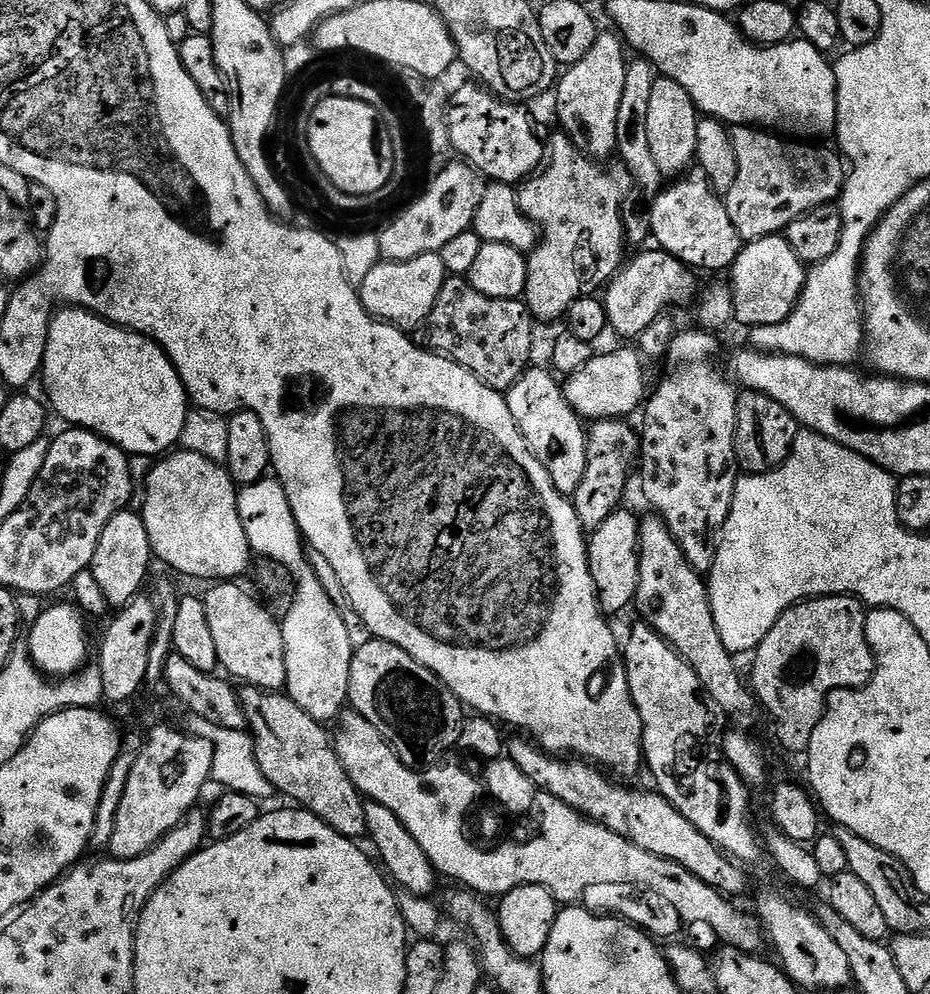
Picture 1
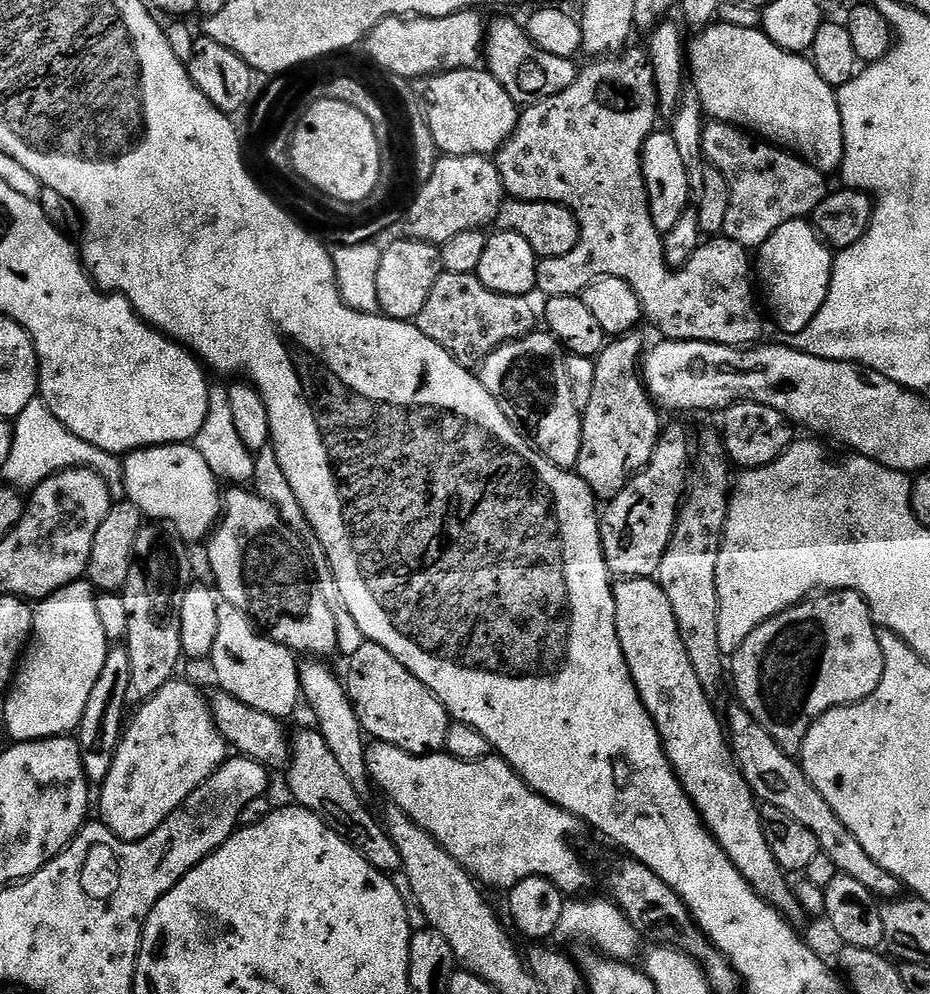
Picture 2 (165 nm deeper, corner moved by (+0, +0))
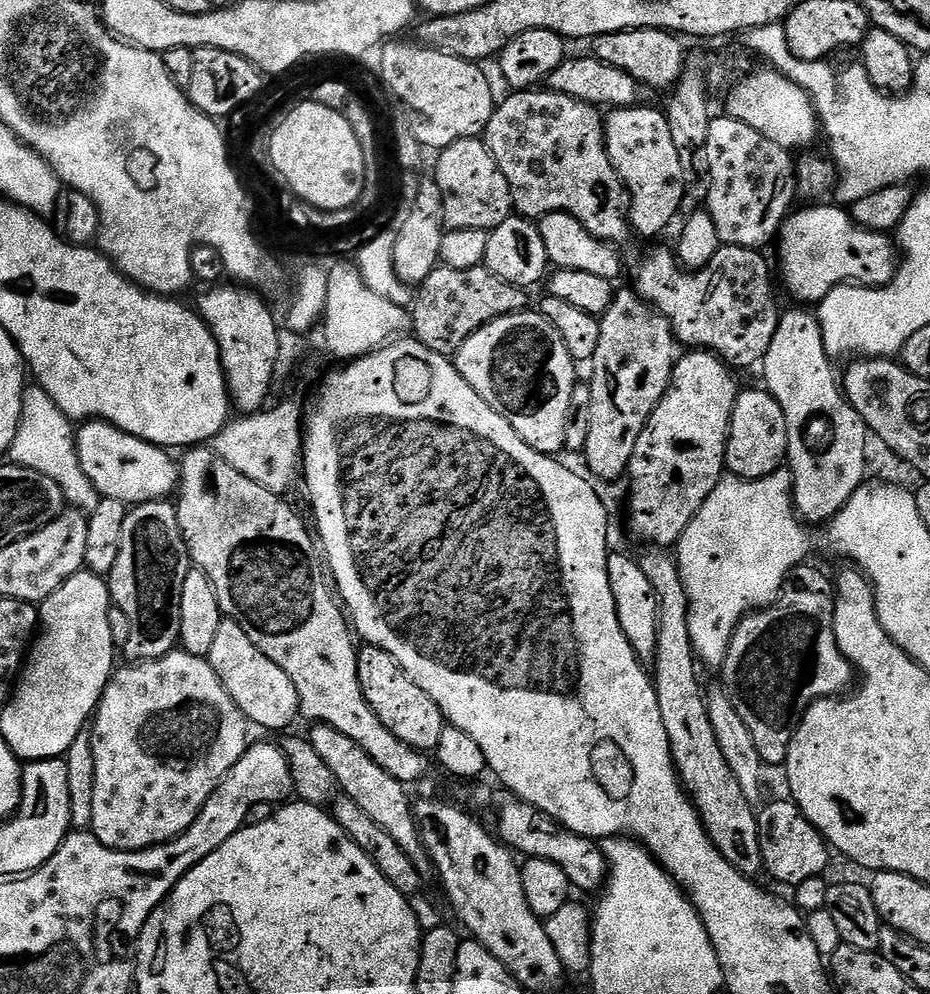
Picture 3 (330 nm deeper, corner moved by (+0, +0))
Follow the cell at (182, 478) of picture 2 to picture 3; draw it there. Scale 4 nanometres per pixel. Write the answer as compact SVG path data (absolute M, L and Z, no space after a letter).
M103 420L85 423L76 434L76 457L93 489L103 498L118 498L129 506L162 500L177 491L180 470L177 461L168 456L156 444L126 434Z

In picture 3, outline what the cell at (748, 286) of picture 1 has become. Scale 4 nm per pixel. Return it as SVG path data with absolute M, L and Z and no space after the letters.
M824 204L821 208L804 208L793 211L784 222L784 227L778 236L780 244L780 260L784 263L784 284L793 296L793 301L804 306L816 306L830 294L830 290L839 284L853 282L861 286L883 286L892 281L898 267L898 252L893 241L885 233L871 232L865 228L856 227L851 215L840 208L831 208Z

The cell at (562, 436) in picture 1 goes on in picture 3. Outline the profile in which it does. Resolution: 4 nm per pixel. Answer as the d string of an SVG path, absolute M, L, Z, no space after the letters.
M539 311L515 312L482 326L478 334L470 334L462 342L454 363L472 389L498 410L535 452L556 456L565 451L564 431L570 394L578 382L578 364L558 330Z

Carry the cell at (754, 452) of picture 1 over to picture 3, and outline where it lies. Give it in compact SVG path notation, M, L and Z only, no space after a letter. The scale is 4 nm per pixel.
M763 387L748 388L739 393L728 427L728 445L724 455L727 471L744 480L757 480L785 467L788 458L788 431L782 406Z

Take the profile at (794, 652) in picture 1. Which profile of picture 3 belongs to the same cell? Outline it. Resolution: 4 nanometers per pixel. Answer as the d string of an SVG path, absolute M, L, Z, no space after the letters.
M808 562L799 564L789 574L775 604L761 608L740 621L724 659L722 687L728 693L730 702L734 702L734 710L738 710L742 722L746 722L765 765L787 765L788 747L809 706L816 700L839 697L852 676L854 680L853 666L842 654L834 634L836 590L833 581L830 576L828 580L826 573L810 565Z

